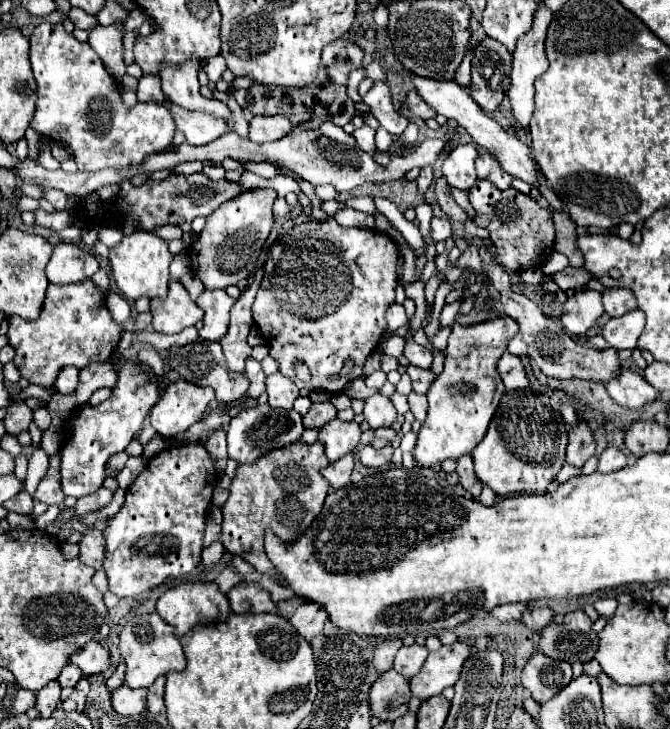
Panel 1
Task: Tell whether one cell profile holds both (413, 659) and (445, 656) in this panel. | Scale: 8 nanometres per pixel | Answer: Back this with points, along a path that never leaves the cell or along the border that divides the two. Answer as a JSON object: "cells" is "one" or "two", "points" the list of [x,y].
{"cells":"two","points":[[409,680],[419,674],[429,653]]}

